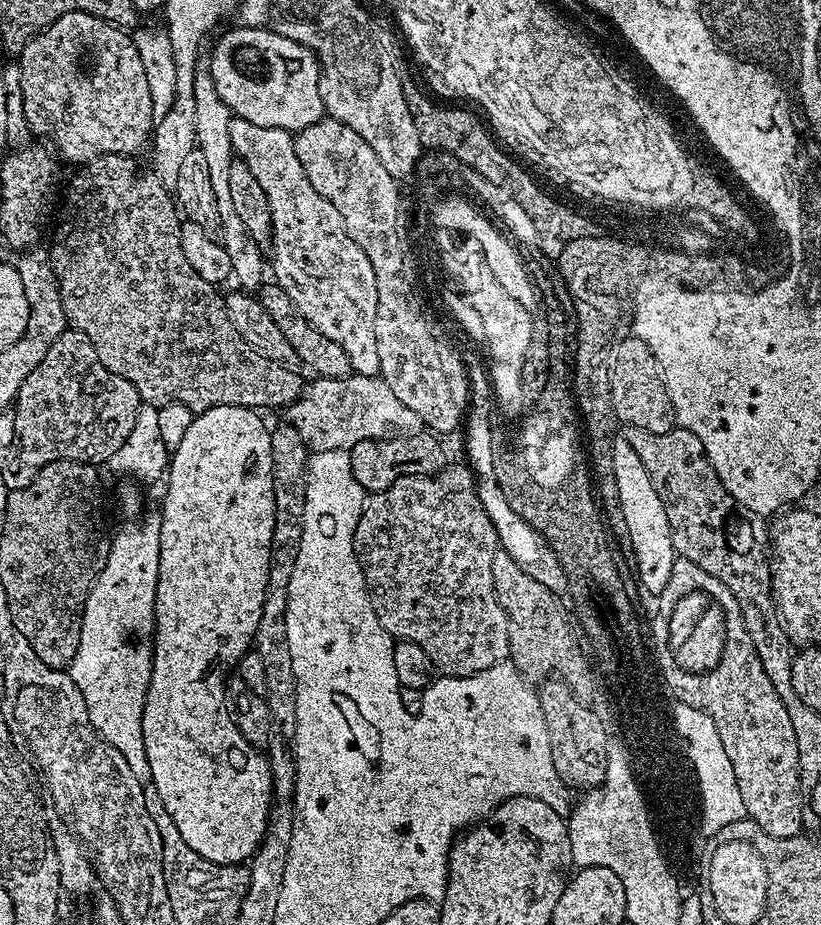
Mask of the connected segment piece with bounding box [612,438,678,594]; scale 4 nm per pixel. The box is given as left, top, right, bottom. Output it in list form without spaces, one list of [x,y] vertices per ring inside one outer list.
[[[622,438],[613,439],[612,465],[614,478],[618,482],[622,518],[626,518],[627,543],[632,544],[632,556],[636,559],[636,576],[646,591],[658,594],[666,590],[670,570],[674,570],[674,562],[678,559],[672,541],[670,518],[666,518],[666,506],[662,506],[658,490],[654,490],[654,482],[650,482],[650,474],[646,474],[646,466],[642,466],[642,458],[638,458],[630,442]]]

